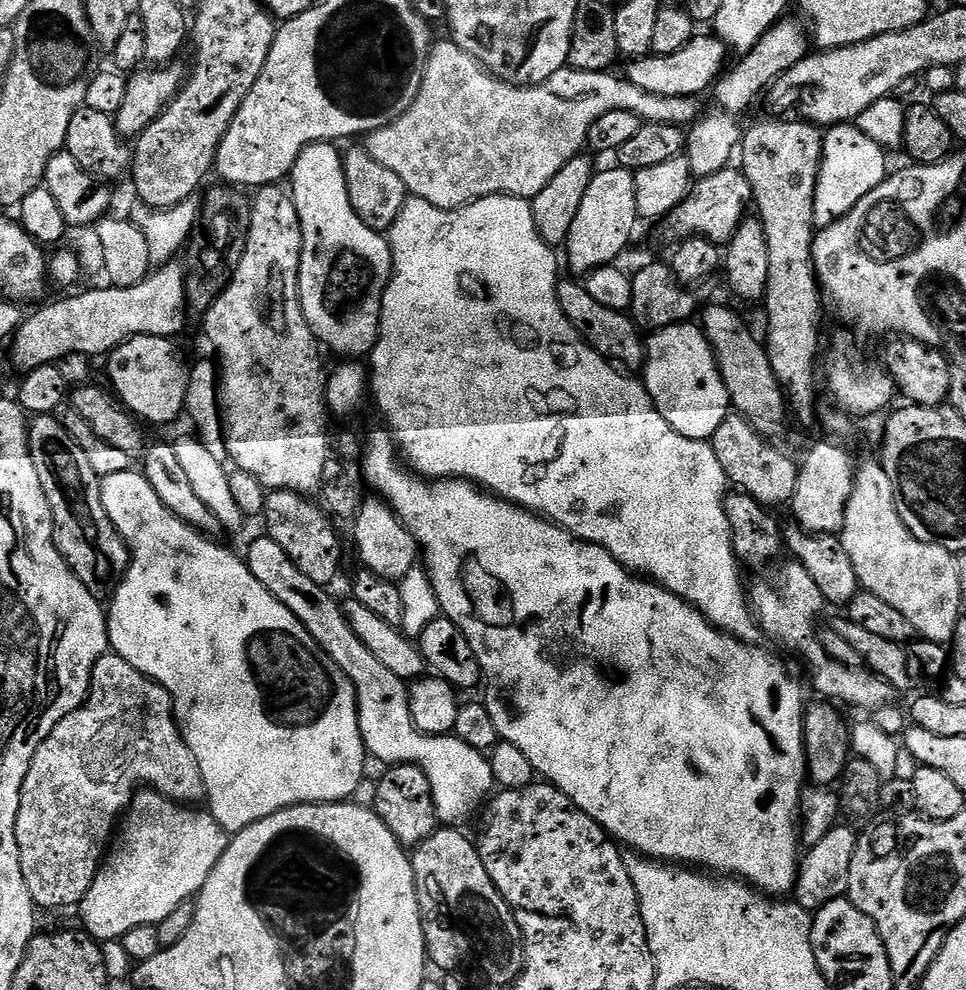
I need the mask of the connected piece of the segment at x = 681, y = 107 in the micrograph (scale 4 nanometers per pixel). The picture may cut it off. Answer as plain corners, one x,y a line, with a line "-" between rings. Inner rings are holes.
445,38
445,40
437,39
433,43
432,50
429,52
428,59
422,69
420,93
418,94
418,98
414,98
410,110
406,114
402,114
394,122
390,122
390,126
382,126
378,130
368,133
366,139
363,141
362,147
370,154
370,158
374,158
374,162
382,162
382,166
386,166
386,170
394,170
394,174
398,174
398,178
402,178
402,182
408,187
409,193
412,196
422,198
426,202
433,204
436,208
451,210
465,207
472,204
475,200
481,200
487,196
522,196
533,198
543,190
543,187
571,159
581,155
582,149
588,143
590,126
594,126
594,122
598,122
598,118
602,118
602,114
606,114
610,110
630,110
630,114
640,117
641,121
649,124
678,124
681,126
695,124
702,115
702,107
700,108
699,104
701,101
695,96
659,96
658,94
650,94
646,90
638,90
638,86
631,84
623,75
612,75
613,73
611,71
583,72
577,68
565,66
559,68
546,82
532,84
529,88
518,88
515,84
508,84
505,80
496,79
475,58
470,54
466,54
466,50
459,48
455,40
451,38

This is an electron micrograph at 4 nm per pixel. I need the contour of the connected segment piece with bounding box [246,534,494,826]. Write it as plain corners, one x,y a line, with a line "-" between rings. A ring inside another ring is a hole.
266,534
260,537
248,548
246,563
250,574
298,618
302,626
318,642
318,646
331,660
350,678
356,691
358,706
358,722
362,730
365,749
372,752
384,763
384,766
394,764
417,764
426,774
432,787
432,797
436,807
436,819
444,826
464,826
472,816
476,807
483,805
493,795
494,781
492,778
492,761
483,752
462,742
455,734
447,736
428,736
419,732
414,726
410,706
408,705
408,690
405,681
399,680
350,630
344,618
344,609
331,596
327,587
310,582
284,556
282,546
274,542

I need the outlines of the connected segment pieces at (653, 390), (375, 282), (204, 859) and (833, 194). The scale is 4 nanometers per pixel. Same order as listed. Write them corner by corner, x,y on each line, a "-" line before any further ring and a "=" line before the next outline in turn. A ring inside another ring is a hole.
699,323
666,326
647,337
642,383
654,402
656,412
662,414
662,418
666,418
666,422
670,422
670,426
682,434
682,438
711,441
714,430
718,430
718,426
722,426
722,422
730,415
730,397
720,369
716,367
716,355
=
321,142
318,144
308,144
302,150
302,154
298,154
298,158
294,162
290,173
290,181
292,180
292,188
290,187
290,195
294,206
298,210
298,218
302,226
302,262
300,263
300,301
302,302
302,314
306,318
306,322
310,326
310,330
316,335
317,340
325,349
328,348
334,355
340,356
336,358
360,358
356,356
367,357
380,339
380,307
382,306
382,298
384,291
388,285
388,281
392,278
392,248
388,245
388,237
383,232
376,232
370,226
366,226
366,222
362,222
362,218
358,218
358,214
354,210
354,206
350,206
350,194
346,190
346,176
344,174
344,158
341,149
335,143
=
140,790
132,797
94,882
78,905
80,920
84,923
81,924
83,931
93,940
119,941
127,932
134,930
134,926
161,924
170,918
170,914
174,914
174,910
178,910
182,902
192,900
203,888
214,866
218,866
222,854
228,849
230,836
211,812
195,812
192,808
195,807
169,800
159,790
=
855,123
833,124
824,132
824,157
820,163
814,202
817,229
828,228
835,220
843,220
858,202
862,202
862,198
866,198
866,194
888,179
888,156
885,148
866,138

